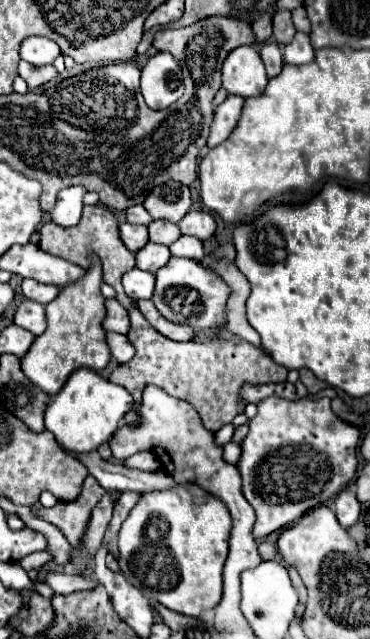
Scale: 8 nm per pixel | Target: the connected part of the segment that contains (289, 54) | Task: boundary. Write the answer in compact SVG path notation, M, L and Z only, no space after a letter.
M297 33L293 37L293 41L289 45L285 45L283 59L285 59L285 63L291 63L291 65L311 63L315 59L315 49L309 43L309 35Z

